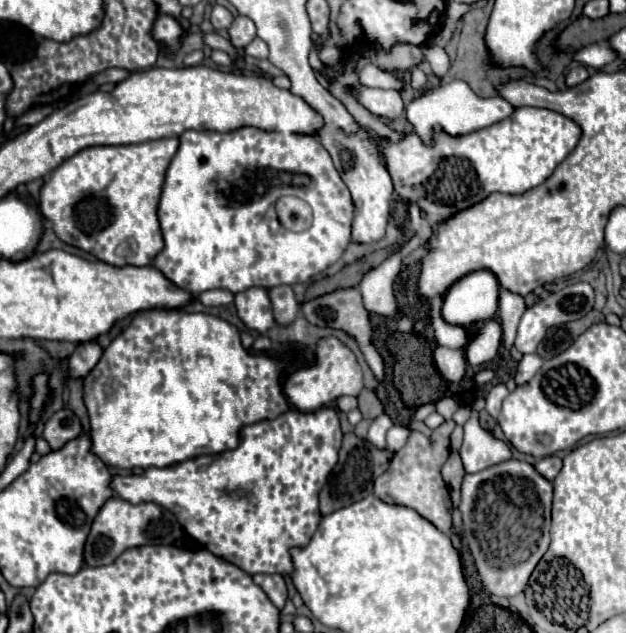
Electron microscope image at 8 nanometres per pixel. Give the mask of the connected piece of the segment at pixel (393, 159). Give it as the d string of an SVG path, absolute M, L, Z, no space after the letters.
M517 107L509 119L503 119L501 123L479 129L471 135L465 135L465 137L439 135L435 147L431 149L427 149L415 133L407 133L405 139L399 143L383 139L381 147L385 151L387 171L393 179L397 193L405 201L417 203L421 209L425 209L429 223L437 225L445 217L485 199L489 193L499 191L499 193L517 195L517 193L525 193L531 187L541 185L553 173L553 169L575 149L579 137L581 137L579 125L557 111L539 109L539 107Z

